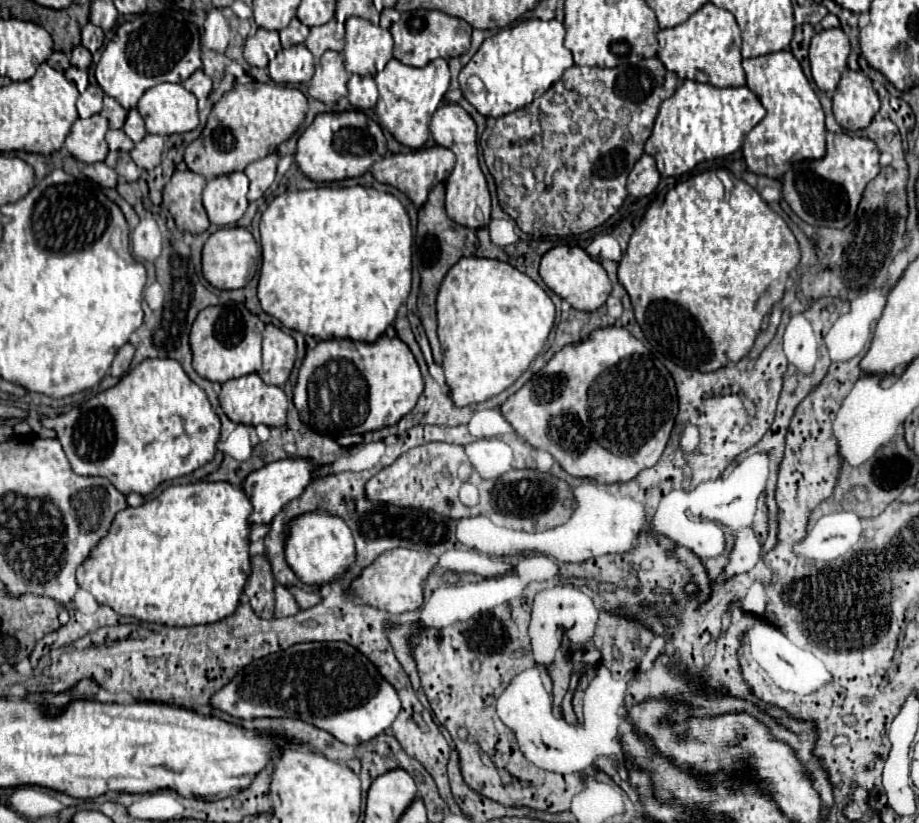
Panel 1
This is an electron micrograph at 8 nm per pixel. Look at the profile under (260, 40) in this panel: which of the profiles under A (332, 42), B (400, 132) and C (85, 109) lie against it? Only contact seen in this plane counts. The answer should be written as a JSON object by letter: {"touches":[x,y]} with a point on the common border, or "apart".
{"A":"apart","B":"apart","C":"apart"}

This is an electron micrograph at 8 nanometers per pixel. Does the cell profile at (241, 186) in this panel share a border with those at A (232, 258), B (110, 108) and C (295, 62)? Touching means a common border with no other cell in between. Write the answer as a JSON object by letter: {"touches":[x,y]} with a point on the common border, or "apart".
{"A":{"touches":[226,225]},"B":"apart","C":"apart"}

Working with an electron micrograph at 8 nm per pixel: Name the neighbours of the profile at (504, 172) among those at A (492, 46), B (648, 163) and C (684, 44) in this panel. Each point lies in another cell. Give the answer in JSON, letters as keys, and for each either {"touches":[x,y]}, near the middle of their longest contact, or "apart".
{"A":{"touches":[534,98]},"B":{"touches":[629,173]},"C":{"touches":[667,69]}}

